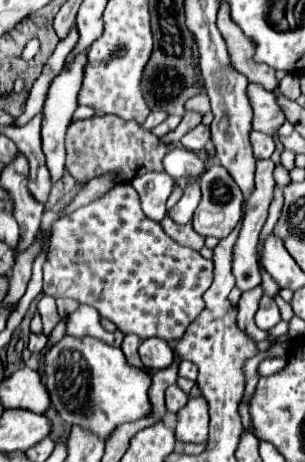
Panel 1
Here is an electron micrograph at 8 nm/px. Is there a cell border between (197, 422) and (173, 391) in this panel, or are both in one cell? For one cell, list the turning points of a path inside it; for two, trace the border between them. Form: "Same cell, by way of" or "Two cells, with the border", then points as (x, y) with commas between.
Two cells, with the border (176, 414), (184, 406), (186, 406), (189, 398)

